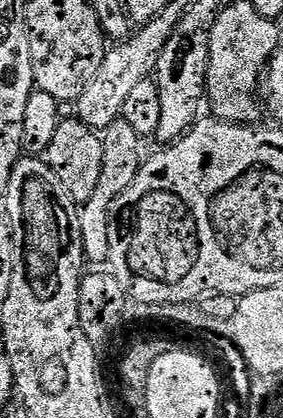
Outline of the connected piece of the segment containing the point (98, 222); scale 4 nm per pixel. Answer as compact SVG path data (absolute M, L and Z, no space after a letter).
M123 117L117 119L113 124L109 124L109 128L102 131L101 137L103 140L101 177L97 180L97 188L93 192L93 196L87 202L82 203L79 215L81 236L83 237L83 253L88 263L106 263L108 261L109 208L111 202L117 200L117 196L121 196L121 192L125 192L125 188L129 188L129 184L133 184L139 167L145 161L144 143L141 141L139 134L133 132L133 128Z

